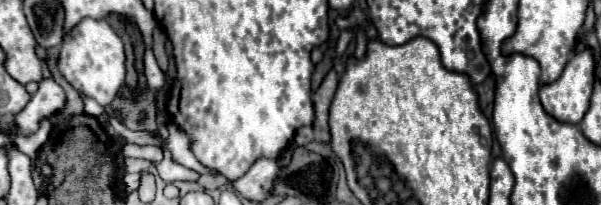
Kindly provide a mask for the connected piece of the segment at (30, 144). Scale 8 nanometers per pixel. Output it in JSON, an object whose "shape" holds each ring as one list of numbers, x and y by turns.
{"shape":[[44,118,44,120,40,122,40,128,38,128,36,132,32,132,32,134,28,134,28,136,22,136,22,142,18,142,18,150,24,152,24,154,28,154,30,158,34,158,36,152,38,152,38,148,48,140,50,128,52,128,50,120]]}

